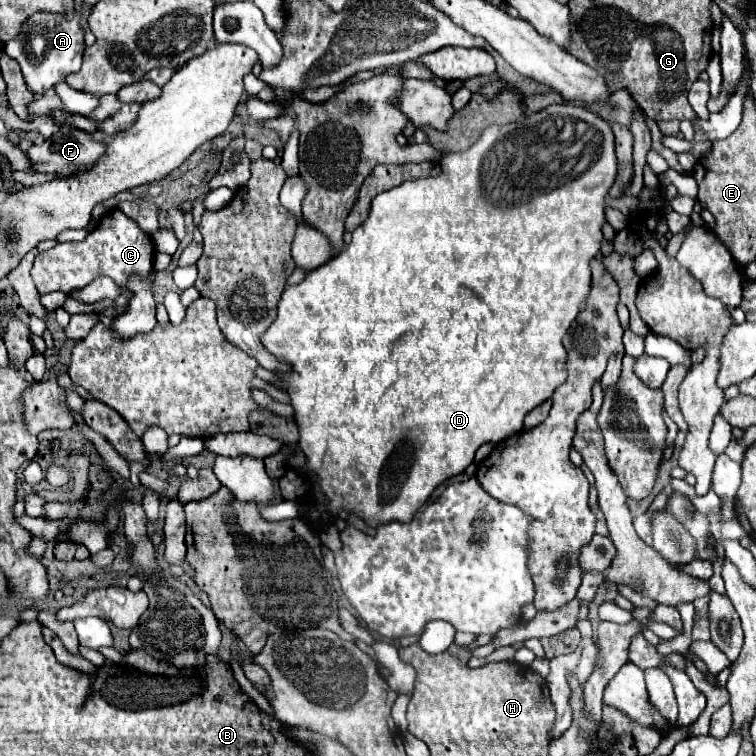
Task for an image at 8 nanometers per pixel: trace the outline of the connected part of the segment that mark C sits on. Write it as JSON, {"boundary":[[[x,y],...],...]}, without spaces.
{"boundary":[[[112,210],[88,234],[88,240],[56,244],[52,250],[40,252],[34,262],[34,280],[40,294],[48,294],[54,290],[70,294],[72,290],[88,286],[98,276],[110,276],[120,288],[126,288],[126,282],[132,276],[148,276],[152,272],[152,262],[152,238],[140,232],[134,220],[128,220],[120,210]]]}

